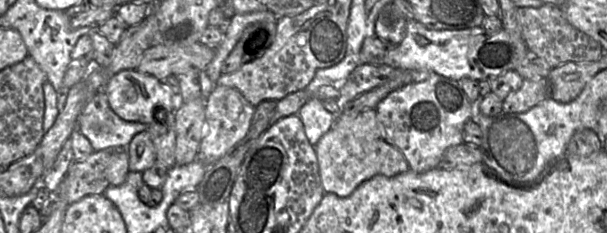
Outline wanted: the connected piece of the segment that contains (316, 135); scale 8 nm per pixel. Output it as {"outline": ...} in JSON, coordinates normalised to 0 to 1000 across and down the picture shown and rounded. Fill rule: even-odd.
{"outline":[[[517,416],[511,421],[489,489],[499,528],[502,579],[512,622],[522,618],[554,511],[554,494],[539,476],[530,433]]]}

